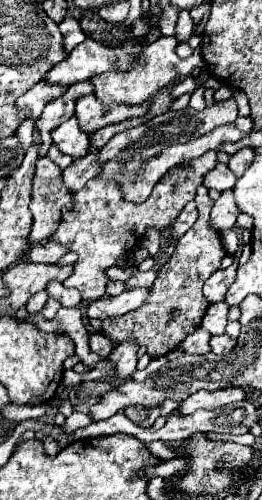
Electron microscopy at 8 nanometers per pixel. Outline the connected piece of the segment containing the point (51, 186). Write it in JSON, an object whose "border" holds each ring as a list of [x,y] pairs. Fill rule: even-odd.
{"border":[[[39,158],[31,200],[33,212],[31,242],[37,244],[49,240],[63,218],[63,210],[71,208],[73,208],[73,194],[63,184],[61,168],[53,164],[49,158]]]}

